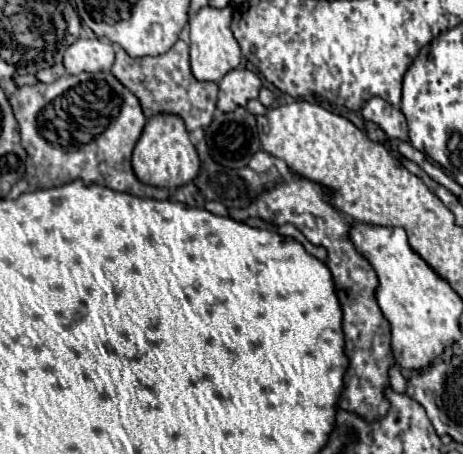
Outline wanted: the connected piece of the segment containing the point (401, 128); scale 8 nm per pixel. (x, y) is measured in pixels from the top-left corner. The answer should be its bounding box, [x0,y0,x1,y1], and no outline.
[361,97,409,141]

